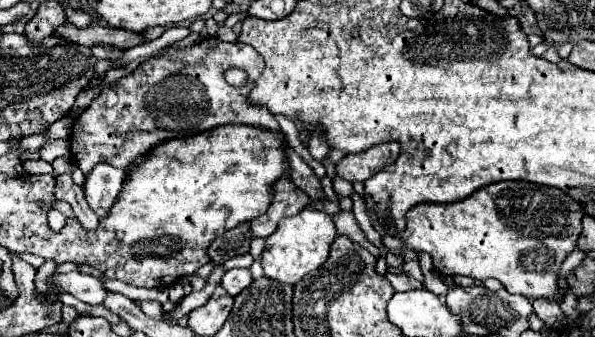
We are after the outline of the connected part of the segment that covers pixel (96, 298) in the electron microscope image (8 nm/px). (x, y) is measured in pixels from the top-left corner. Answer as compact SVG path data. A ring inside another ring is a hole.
M68 272L68 274L52 274L48 278L48 294L46 302L54 304L60 300L60 294L72 294L82 302L88 304L102 304L106 288L100 284L98 278L80 274L80 272Z

